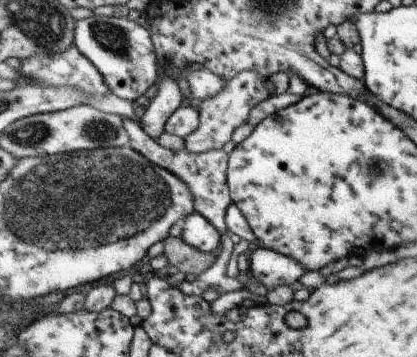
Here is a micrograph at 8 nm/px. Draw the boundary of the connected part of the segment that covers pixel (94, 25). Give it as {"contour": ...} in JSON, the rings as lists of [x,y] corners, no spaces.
{"contour":[[[92,16],[77,21],[75,39],[78,50],[101,72],[105,83],[116,96],[135,101],[159,82],[160,61],[151,32],[137,20]]]}

